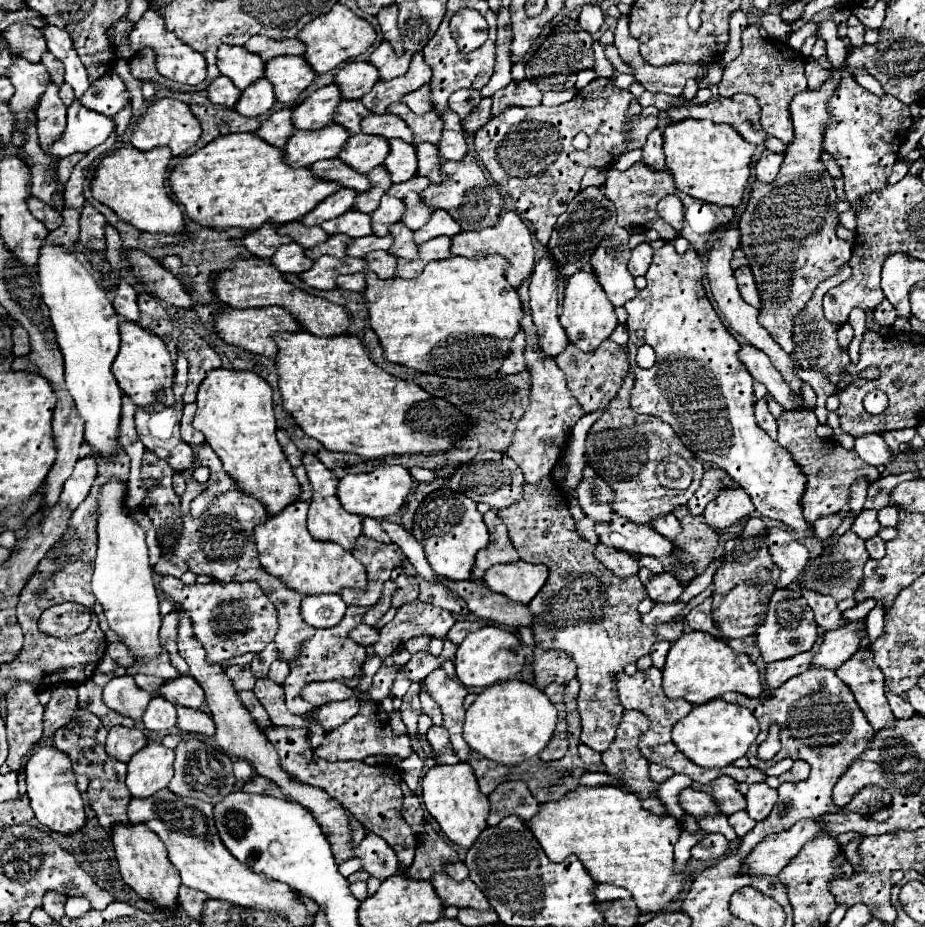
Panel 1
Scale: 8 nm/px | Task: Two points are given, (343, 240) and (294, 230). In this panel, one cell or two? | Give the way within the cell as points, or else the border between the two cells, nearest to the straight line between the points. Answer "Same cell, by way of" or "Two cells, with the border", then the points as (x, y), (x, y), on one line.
Two cells, with the border (306, 250), (311, 249), (311, 247), (316, 247), (317, 245), (321, 245), (321, 243), (327, 241), (328, 236)

